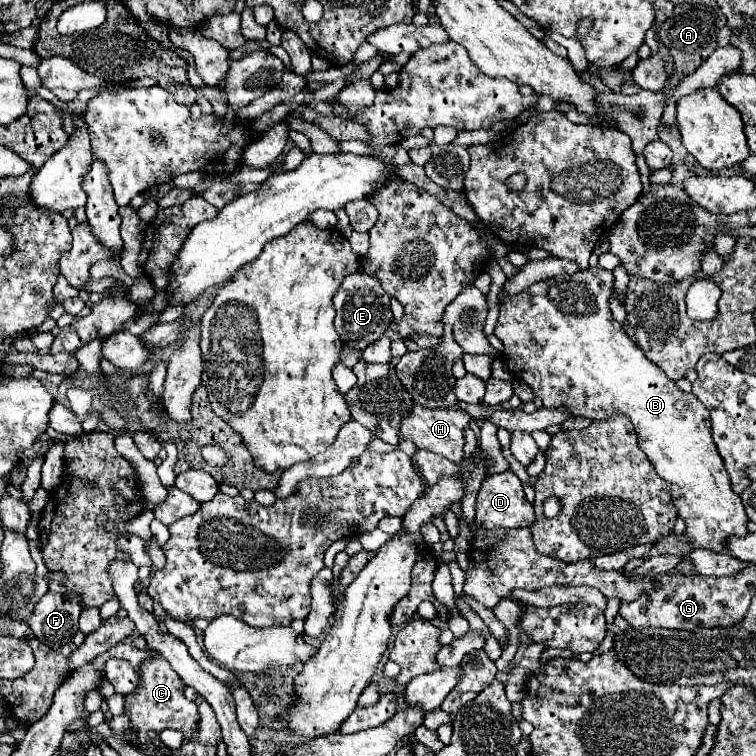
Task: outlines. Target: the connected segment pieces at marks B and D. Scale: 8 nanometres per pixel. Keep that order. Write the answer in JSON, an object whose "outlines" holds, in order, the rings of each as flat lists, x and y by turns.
{"outlines":[[[588,267,584,271,578,271,578,273,570,275,570,283,556,283,556,279,548,279,548,281,534,283,532,287,526,287,524,291,520,291,520,295,510,295,510,297,502,299,498,323,496,323,496,329,494,329,494,335,504,343,502,361,504,361,504,365,518,379,522,379,526,385,532,387,534,395,542,399,544,407,560,407,560,405,566,405,572,411,572,415,582,415,582,417,590,417,590,419,604,419,604,417,612,417,612,415,626,415,626,417,630,417,632,423,634,423,634,427,636,427,636,433,638,433,638,445,640,445,640,449,648,455,648,459,652,461,656,473,670,483,670,491,672,491,672,497,674,497,674,505,678,509,678,515,686,519,686,535,690,539,690,545,694,549,702,547,702,549,712,549,712,551,724,551,724,539,728,535,744,537,748,533,748,529,746,529,748,517,744,513,744,505,742,505,740,497,730,487,730,479,728,479,724,461,722,461,722,457,720,457,720,453,718,453,718,449,714,445,708,409,694,397,694,393,684,393,682,389,676,387,674,381,670,381,668,377,664,377,664,371,660,371,660,367,654,365,644,355,644,351,626,335,626,331,622,329,622,325,612,317,612,311,610,311,612,285,614,285,614,275,610,271,606,271,602,267]],[[512,471,488,475,478,491,476,501,476,527,480,529,498,529,498,527,530,527,534,523,534,507,526,501,522,483]]]}

